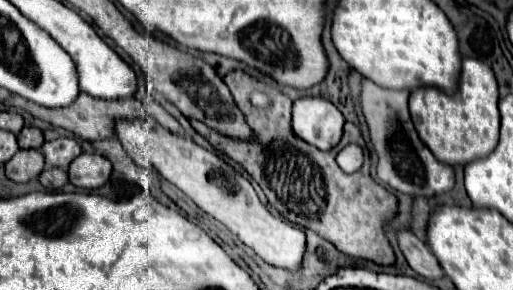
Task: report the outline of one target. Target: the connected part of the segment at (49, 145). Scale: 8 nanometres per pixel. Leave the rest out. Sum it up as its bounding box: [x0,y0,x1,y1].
[41,136,83,168]

